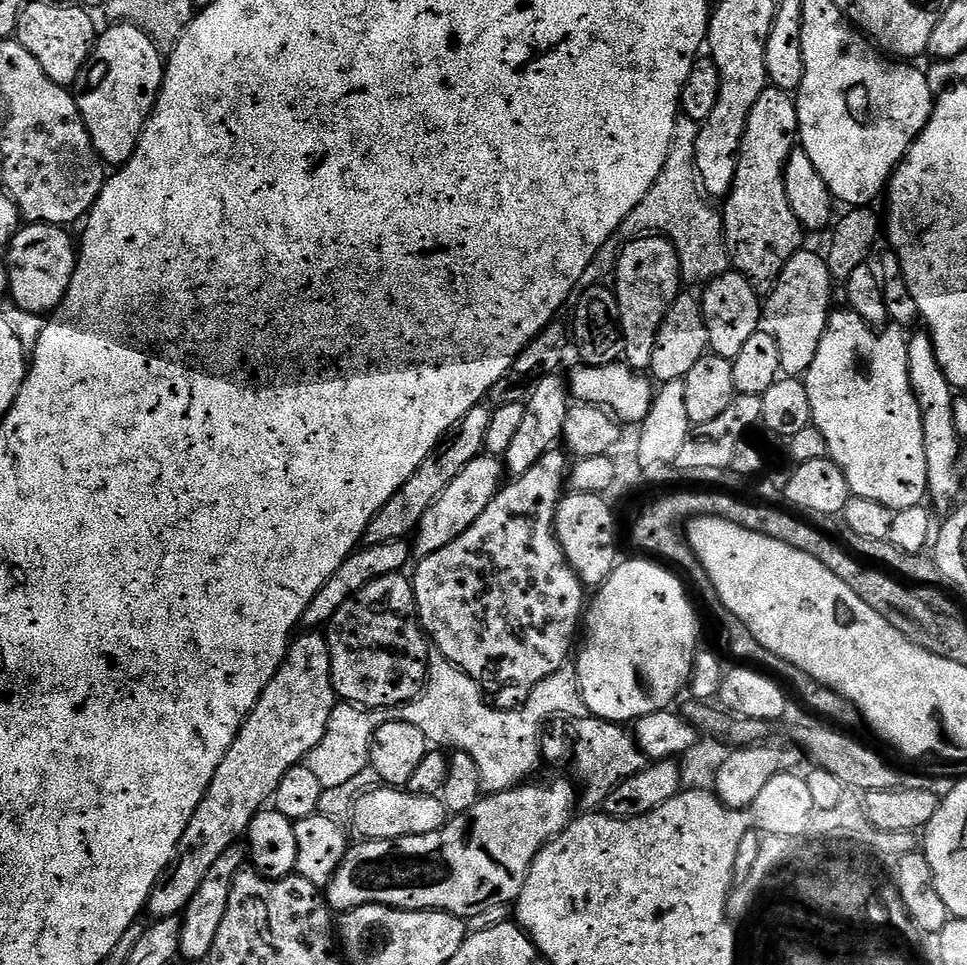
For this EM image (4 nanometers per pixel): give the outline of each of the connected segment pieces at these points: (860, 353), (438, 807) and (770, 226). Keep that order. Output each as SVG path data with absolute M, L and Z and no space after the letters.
M833 311L828 317L828 324L822 334L818 350L814 360L810 363L808 371L802 379L806 386L806 394L810 394L810 410L812 411L811 427L822 430L822 438L826 438L828 447L827 459L832 460L846 474L848 491L852 496L870 498L870 502L882 502L882 506L891 508L893 512L901 512L910 506L924 504L928 496L928 471L926 470L926 442L922 434L922 414L918 410L918 402L912 393L910 386L910 374L908 373L908 336L905 329L895 326L884 326L877 330L869 325L854 311Z
M379 786L365 792L352 808L350 824L364 840L397 840L400 836L421 836L448 823L450 813L440 796L419 796L396 786Z
M771 86L762 90L746 122L746 130L740 143L738 170L734 174L734 186L729 190L722 204L724 241L728 247L731 267L756 286L761 286L761 284L768 286L777 281L783 268L805 243L803 242L804 236L806 237L805 229L800 227L794 210L790 210L790 202L786 198L784 189L784 167L792 151L798 147L799 134L798 110L793 93L783 92L781 88Z

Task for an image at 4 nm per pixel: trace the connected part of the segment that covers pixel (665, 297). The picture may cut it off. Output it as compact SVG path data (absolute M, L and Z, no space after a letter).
M655 234L639 236L636 240L627 241L620 249L620 257L616 263L616 271L614 273L615 280L614 291L616 293L616 301L620 307L620 329L624 335L624 355L622 360L633 372L644 374L652 366L658 330L662 326L670 306L682 292L680 263L678 262L676 247L664 239L663 236Z

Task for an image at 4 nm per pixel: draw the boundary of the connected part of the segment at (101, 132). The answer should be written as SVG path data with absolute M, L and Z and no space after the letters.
M113 23L99 33L96 46L92 50L92 58L88 62L79 80L74 85L76 105L86 122L86 130L94 142L94 150L108 166L122 166L134 154L140 141L144 127L156 107L156 97L160 94L160 86L164 83L165 61L162 53L150 42L150 38L133 24Z

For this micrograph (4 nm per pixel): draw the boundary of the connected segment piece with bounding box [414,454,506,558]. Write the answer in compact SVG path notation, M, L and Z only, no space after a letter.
M482 454L474 458L474 462L470 462L470 466L466 466L466 470L462 470L462 474L458 474L458 478L454 478L454 482L446 486L446 490L442 490L434 506L426 510L414 533L415 555L417 552L417 557L423 558L434 554L442 550L442 546L454 542L454 538L466 534L466 530L470 530L470 526L474 526L474 522L482 518L482 510L486 510L486 506L490 506L492 499L500 493L505 476L506 469L497 457Z

